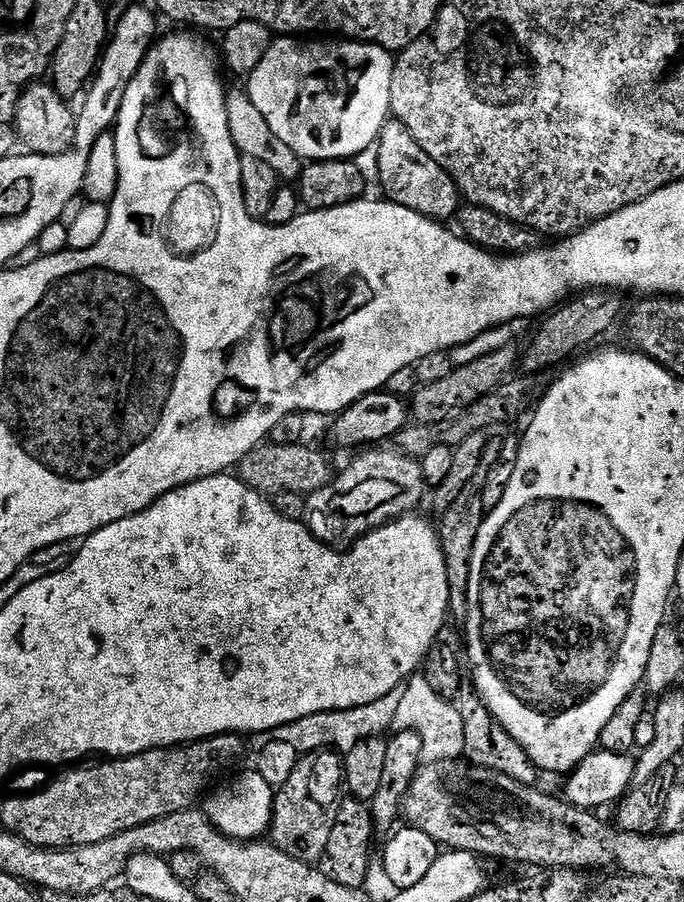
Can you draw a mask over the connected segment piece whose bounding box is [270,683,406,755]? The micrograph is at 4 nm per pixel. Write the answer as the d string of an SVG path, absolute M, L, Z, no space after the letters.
M405 683L399 684L385 698L380 698L376 702L346 711L328 711L310 715L309 718L300 719L296 723L288 723L284 727L276 728L270 738L274 741L289 743L301 755L308 755L324 749L337 750L342 754L347 754L366 737L385 735L392 728L394 717L398 714L399 705L405 694Z

